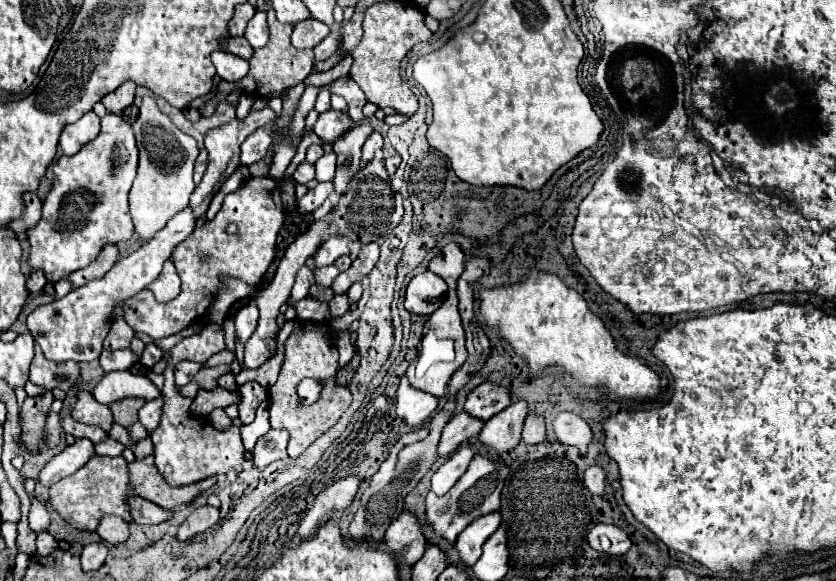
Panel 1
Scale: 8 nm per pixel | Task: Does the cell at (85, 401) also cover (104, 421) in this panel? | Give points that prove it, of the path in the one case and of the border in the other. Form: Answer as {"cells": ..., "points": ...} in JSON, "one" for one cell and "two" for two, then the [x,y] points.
{"cells":"one","points":[[97,407]]}

